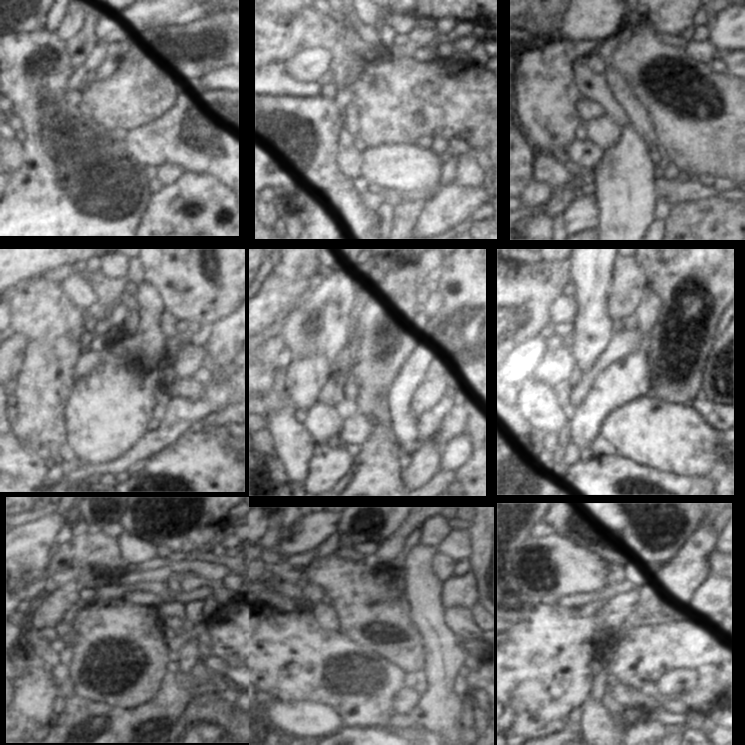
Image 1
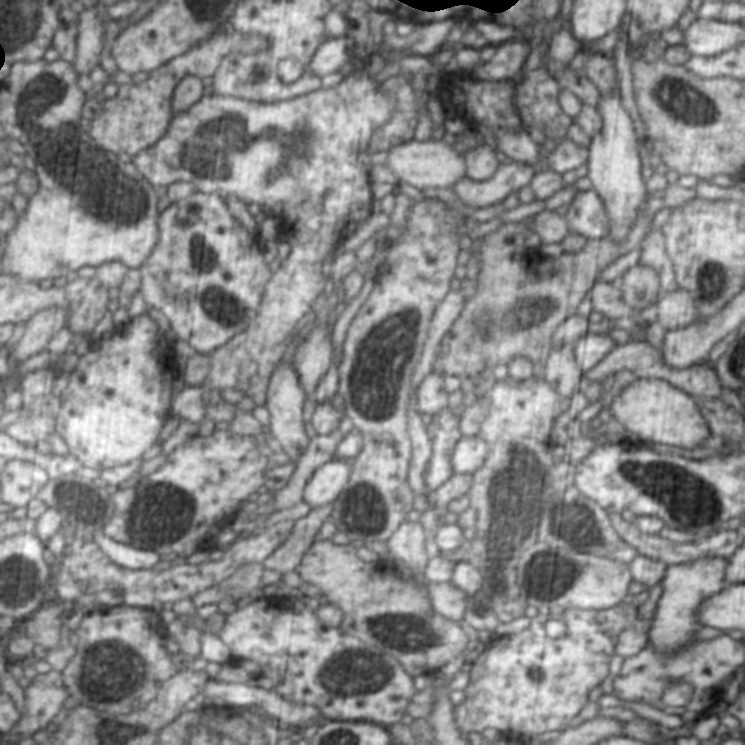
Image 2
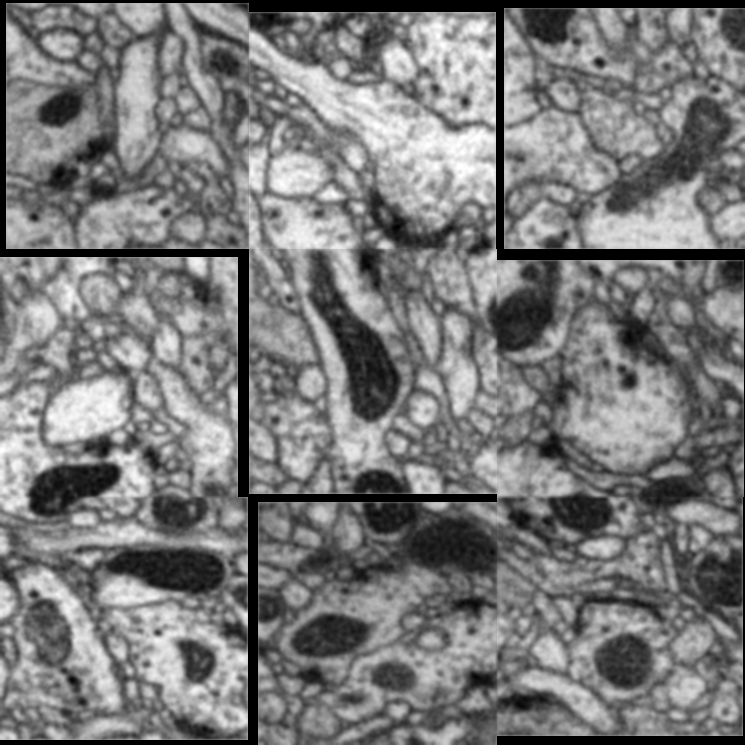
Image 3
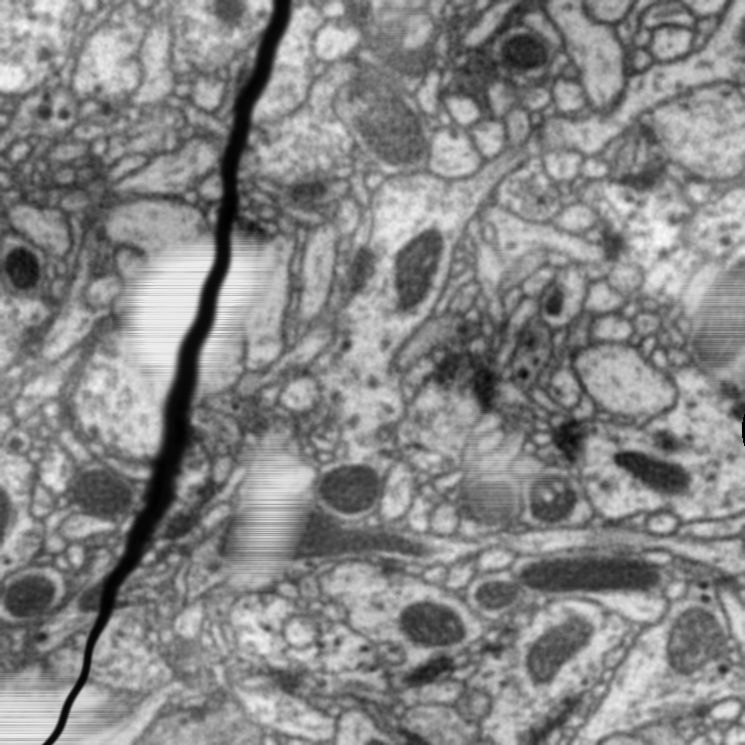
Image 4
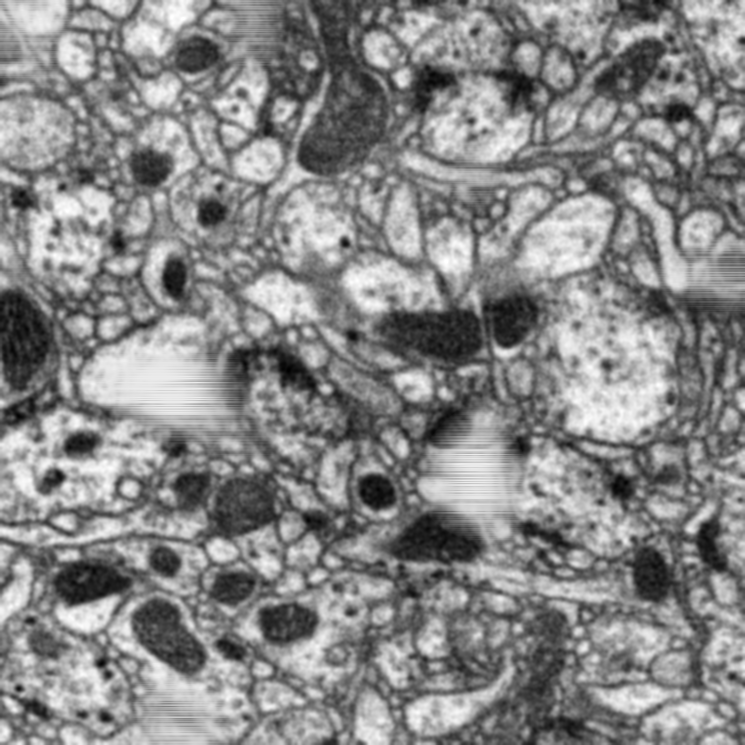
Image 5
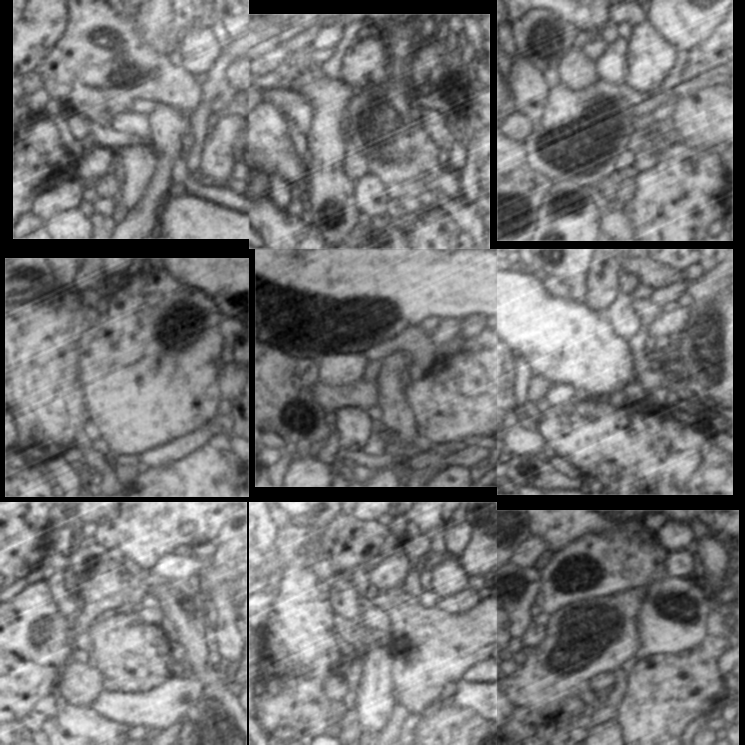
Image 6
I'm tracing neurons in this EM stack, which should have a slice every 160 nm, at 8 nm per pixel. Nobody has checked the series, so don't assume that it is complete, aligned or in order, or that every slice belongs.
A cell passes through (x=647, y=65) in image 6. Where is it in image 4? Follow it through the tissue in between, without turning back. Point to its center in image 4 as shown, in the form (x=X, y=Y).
(x=666, y=44)

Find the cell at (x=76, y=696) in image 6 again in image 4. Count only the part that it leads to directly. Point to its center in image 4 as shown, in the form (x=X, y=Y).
(x=69, y=664)

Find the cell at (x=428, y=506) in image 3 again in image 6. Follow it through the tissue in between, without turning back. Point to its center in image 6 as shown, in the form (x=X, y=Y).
(x=305, y=478)

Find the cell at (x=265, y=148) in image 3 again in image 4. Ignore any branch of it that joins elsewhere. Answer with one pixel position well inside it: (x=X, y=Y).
(x=489, y=134)

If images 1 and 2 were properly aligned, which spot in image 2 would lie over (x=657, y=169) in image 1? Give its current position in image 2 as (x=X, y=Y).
(x=650, y=172)

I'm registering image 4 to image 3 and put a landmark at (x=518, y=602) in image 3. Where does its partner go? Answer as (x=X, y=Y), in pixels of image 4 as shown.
(x=204, y=604)

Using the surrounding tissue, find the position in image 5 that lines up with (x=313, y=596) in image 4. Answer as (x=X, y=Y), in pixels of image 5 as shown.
(x=413, y=602)

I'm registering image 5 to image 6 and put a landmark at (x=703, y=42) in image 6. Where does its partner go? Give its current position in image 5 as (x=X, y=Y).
(x=28, y=49)

